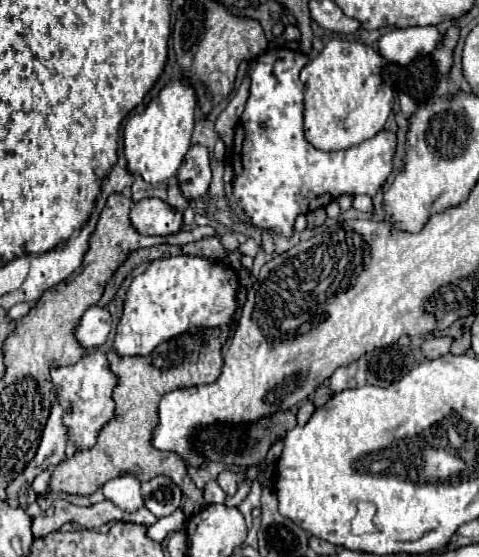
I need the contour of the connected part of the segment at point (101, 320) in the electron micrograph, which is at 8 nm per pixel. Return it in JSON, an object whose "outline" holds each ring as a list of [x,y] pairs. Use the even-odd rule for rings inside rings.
{"outline":[[[89,307],[73,329],[75,339],[85,351],[99,349],[107,343],[107,335],[111,329],[111,315],[103,307]]]}

